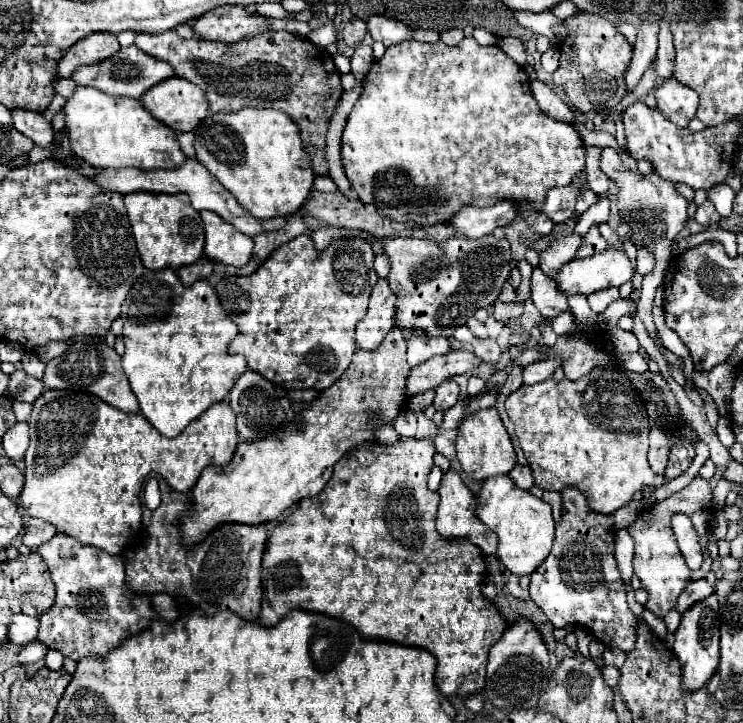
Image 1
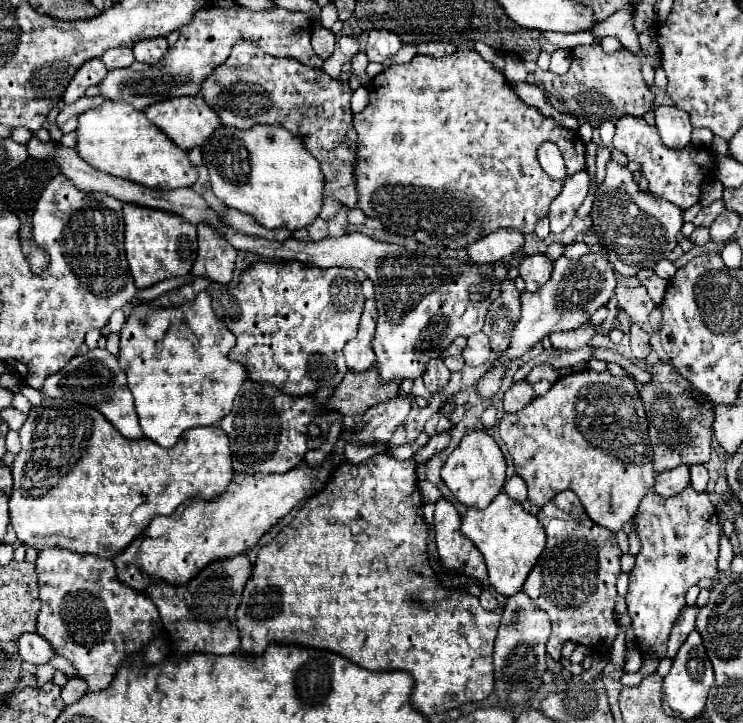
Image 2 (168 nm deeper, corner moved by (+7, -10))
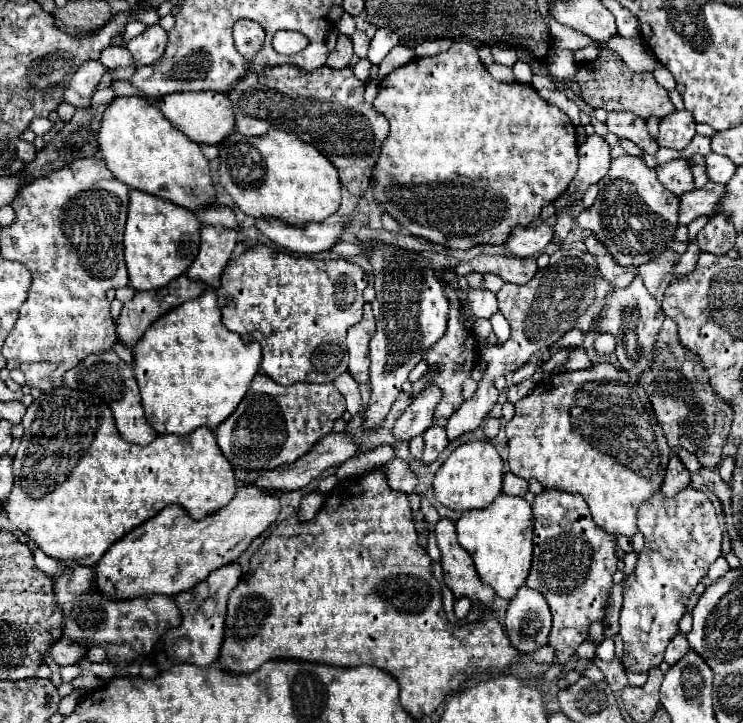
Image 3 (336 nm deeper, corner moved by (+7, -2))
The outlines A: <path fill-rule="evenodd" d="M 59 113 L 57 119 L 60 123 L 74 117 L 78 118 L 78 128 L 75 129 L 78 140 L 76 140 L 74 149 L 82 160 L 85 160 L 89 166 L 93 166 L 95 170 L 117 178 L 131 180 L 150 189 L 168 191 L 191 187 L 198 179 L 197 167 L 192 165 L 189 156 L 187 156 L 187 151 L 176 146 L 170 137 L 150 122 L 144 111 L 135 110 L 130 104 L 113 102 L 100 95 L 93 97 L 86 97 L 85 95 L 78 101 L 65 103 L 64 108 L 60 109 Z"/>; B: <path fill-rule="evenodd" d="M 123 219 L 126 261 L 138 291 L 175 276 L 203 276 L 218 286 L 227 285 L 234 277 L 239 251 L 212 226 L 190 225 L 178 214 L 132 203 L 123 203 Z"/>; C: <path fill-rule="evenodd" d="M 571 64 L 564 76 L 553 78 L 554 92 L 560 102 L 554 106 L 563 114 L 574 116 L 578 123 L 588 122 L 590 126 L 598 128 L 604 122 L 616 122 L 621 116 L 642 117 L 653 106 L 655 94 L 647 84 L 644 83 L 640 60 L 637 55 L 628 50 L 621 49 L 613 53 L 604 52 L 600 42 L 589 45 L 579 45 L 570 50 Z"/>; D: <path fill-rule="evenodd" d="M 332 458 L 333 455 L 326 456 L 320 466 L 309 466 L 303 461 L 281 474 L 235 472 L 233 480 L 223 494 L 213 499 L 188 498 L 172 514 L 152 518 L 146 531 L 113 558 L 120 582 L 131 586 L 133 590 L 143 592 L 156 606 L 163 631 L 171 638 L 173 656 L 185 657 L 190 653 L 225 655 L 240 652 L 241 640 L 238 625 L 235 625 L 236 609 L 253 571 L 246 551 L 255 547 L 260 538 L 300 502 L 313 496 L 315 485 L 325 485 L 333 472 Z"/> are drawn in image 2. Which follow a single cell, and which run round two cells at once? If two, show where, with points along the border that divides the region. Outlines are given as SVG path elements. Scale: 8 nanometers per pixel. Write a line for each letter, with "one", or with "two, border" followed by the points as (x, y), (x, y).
A: two, border (105, 100), (90, 108), (76, 116)
B: two, border (196, 225), (197, 250), (190, 271), (192, 273)
C: one
D: two, border (245, 553), (213, 559), (185, 583), (173, 584), (159, 580), (151, 582), (143, 591)

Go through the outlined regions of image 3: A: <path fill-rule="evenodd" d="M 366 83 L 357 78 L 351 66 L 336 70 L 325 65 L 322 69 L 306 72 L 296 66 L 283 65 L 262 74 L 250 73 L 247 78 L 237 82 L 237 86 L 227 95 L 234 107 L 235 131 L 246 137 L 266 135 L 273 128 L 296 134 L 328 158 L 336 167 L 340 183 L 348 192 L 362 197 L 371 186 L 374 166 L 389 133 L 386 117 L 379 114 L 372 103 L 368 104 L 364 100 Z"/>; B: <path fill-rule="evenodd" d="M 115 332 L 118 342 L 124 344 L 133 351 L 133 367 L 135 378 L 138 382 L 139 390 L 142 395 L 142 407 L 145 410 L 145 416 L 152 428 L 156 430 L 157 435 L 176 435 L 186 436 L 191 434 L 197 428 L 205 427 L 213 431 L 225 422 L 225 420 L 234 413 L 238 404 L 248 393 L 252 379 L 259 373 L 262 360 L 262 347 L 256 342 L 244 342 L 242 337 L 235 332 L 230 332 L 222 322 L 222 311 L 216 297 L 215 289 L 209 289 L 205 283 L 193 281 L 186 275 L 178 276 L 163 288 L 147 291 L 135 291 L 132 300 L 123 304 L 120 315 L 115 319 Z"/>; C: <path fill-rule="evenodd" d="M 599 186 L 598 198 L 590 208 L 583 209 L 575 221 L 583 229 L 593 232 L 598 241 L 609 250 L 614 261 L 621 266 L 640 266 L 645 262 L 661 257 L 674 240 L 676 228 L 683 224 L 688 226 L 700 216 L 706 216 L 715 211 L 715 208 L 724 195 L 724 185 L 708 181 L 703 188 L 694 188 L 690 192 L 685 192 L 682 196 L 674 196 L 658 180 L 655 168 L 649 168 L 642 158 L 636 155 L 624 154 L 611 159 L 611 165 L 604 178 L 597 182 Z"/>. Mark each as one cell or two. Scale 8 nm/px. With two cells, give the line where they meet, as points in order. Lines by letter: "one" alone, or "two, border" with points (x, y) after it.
A: one
B: two, border (208, 288), (197, 297), (182, 302), (158, 317), (137, 340), (133, 350)
C: two, border (679, 197), (677, 212), (677, 222), (679, 224)

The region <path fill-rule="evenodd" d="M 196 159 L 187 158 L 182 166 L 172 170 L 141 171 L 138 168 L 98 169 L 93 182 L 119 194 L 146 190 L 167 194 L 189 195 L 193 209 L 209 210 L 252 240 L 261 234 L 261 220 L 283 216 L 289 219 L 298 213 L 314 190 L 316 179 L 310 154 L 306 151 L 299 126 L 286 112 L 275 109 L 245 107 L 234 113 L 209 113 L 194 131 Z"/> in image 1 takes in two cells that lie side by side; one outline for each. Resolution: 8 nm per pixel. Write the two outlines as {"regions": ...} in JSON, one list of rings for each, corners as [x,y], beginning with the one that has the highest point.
{"regions":[[[[245,107],[234,113],[209,113],[194,131],[196,160],[233,194],[244,210],[258,220],[283,216],[289,219],[298,213],[314,190],[316,179],[310,154],[306,151],[299,126],[286,112],[275,109]]],[[[187,158],[182,166],[172,170],[141,171],[138,168],[98,169],[97,177],[93,179],[93,182],[101,185],[101,188],[119,192],[119,194],[123,195],[129,194],[130,192],[138,192],[139,190],[189,195],[193,209],[198,210],[198,212],[205,210],[215,212],[215,214],[221,216],[222,220],[225,220],[228,224],[232,224],[236,230],[246,234],[252,240],[264,232],[260,220],[253,216],[252,213],[244,210],[233,194],[228,192],[215,176],[211,175],[211,172],[203,166],[203,163],[199,163],[198,160],[193,158]]]]}

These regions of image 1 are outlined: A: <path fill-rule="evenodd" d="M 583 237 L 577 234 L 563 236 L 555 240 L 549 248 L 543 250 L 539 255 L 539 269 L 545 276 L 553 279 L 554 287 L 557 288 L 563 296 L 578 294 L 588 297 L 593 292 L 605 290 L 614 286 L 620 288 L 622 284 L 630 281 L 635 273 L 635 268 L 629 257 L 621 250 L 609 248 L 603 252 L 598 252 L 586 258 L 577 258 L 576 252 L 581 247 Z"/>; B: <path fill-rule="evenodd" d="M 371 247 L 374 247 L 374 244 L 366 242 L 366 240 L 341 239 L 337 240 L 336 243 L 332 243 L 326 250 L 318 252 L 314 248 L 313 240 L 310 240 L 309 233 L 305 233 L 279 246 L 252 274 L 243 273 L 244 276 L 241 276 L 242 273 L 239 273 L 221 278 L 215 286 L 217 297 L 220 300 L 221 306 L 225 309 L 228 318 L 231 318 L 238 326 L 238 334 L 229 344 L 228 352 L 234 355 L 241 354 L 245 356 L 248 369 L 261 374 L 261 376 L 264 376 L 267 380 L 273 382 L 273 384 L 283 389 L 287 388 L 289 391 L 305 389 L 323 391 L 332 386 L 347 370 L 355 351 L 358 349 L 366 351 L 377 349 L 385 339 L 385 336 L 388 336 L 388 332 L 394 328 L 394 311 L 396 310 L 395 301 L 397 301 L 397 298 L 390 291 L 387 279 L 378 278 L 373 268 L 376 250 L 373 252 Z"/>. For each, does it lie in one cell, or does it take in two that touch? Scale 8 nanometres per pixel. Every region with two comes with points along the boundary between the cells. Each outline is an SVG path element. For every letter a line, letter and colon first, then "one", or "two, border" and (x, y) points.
A: two, border (575, 256), (556, 272), (553, 279)
B: two, border (378, 278), (370, 289), (367, 309), (354, 327), (353, 339), (358, 348)

